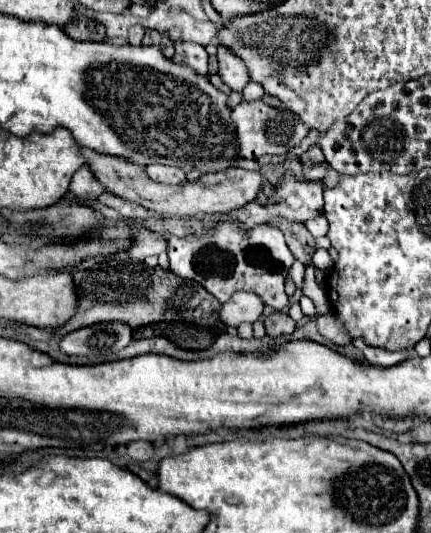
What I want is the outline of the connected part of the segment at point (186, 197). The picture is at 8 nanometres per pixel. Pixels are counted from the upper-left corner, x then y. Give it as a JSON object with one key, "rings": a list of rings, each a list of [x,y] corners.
{"rings":[[[82,149],[82,155],[92,167],[92,173],[96,173],[98,181],[106,187],[106,191],[114,191],[118,197],[134,201],[160,217],[202,217],[212,213],[230,213],[234,209],[244,207],[246,203],[254,201],[258,189],[264,185],[262,173],[246,171],[246,169],[226,169],[210,175],[202,175],[194,183],[182,183],[182,185],[164,185],[154,183],[150,177],[146,177],[142,165],[134,165],[120,157],[106,157],[102,153],[94,153],[92,149]]]}

